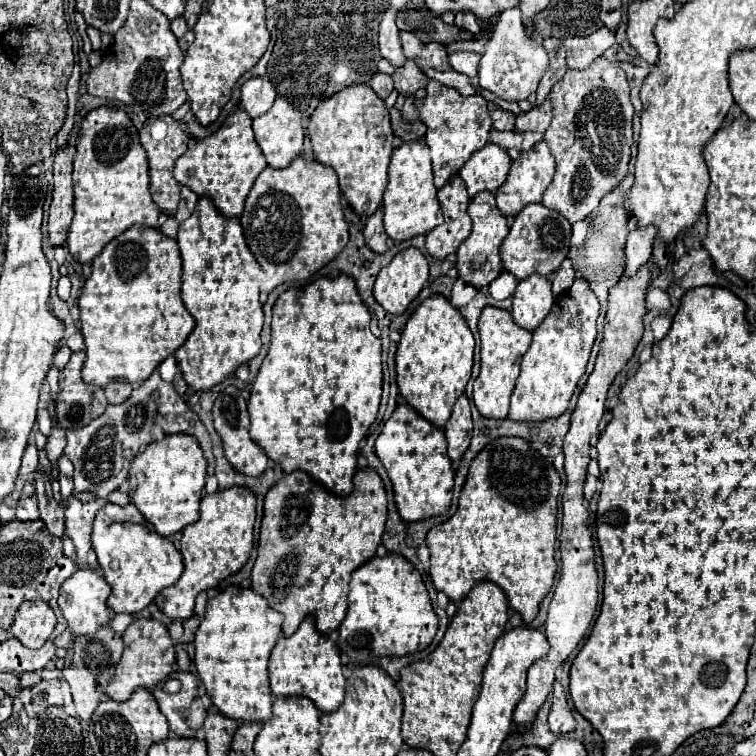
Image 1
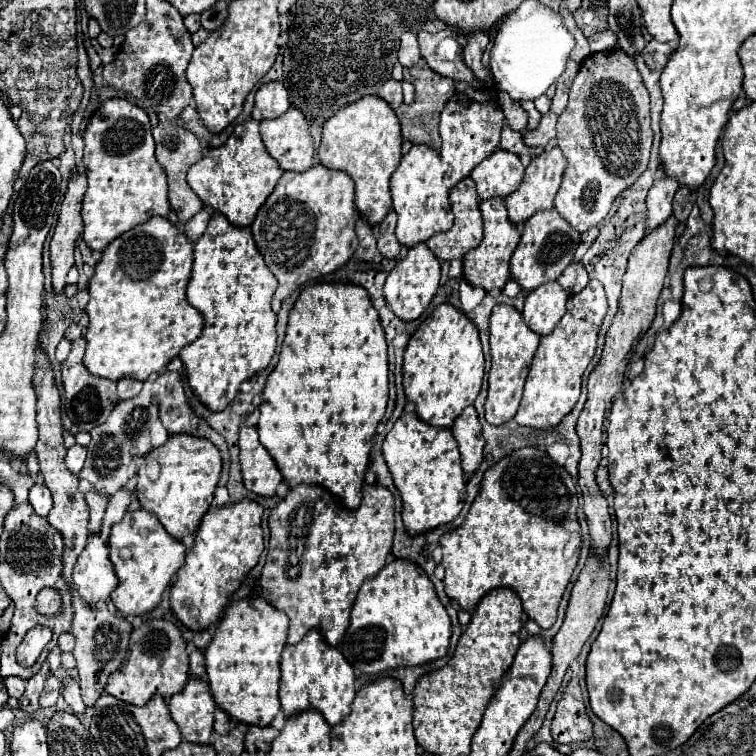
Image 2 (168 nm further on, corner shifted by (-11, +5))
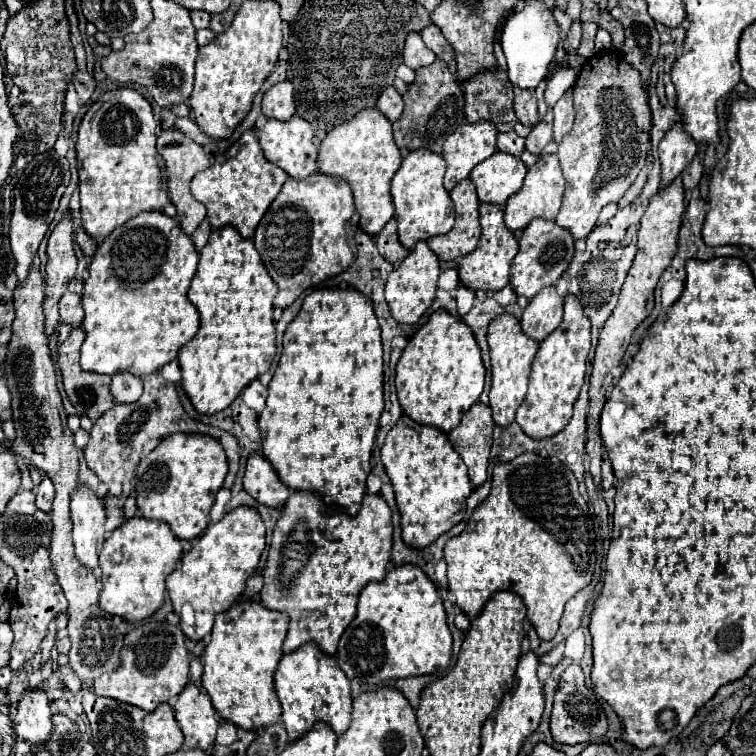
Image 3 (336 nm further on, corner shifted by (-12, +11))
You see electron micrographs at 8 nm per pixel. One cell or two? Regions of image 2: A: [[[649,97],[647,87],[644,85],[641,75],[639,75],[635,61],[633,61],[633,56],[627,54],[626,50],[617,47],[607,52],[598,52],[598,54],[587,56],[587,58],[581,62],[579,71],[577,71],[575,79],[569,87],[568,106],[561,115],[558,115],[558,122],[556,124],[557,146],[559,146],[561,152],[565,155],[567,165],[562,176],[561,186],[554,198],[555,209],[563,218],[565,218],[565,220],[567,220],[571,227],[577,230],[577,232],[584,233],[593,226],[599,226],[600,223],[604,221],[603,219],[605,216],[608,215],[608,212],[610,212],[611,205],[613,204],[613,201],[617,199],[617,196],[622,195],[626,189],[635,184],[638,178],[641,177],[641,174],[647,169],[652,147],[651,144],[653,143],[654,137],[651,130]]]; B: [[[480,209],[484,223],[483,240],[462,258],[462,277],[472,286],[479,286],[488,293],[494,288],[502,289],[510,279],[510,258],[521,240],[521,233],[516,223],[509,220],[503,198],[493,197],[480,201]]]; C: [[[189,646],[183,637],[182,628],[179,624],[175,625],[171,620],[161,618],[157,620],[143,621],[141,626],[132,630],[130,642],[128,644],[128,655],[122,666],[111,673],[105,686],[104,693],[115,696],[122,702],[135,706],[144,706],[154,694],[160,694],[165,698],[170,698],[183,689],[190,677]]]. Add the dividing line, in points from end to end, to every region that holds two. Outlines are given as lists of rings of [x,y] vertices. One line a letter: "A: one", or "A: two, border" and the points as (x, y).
A: one
B: one
C: one

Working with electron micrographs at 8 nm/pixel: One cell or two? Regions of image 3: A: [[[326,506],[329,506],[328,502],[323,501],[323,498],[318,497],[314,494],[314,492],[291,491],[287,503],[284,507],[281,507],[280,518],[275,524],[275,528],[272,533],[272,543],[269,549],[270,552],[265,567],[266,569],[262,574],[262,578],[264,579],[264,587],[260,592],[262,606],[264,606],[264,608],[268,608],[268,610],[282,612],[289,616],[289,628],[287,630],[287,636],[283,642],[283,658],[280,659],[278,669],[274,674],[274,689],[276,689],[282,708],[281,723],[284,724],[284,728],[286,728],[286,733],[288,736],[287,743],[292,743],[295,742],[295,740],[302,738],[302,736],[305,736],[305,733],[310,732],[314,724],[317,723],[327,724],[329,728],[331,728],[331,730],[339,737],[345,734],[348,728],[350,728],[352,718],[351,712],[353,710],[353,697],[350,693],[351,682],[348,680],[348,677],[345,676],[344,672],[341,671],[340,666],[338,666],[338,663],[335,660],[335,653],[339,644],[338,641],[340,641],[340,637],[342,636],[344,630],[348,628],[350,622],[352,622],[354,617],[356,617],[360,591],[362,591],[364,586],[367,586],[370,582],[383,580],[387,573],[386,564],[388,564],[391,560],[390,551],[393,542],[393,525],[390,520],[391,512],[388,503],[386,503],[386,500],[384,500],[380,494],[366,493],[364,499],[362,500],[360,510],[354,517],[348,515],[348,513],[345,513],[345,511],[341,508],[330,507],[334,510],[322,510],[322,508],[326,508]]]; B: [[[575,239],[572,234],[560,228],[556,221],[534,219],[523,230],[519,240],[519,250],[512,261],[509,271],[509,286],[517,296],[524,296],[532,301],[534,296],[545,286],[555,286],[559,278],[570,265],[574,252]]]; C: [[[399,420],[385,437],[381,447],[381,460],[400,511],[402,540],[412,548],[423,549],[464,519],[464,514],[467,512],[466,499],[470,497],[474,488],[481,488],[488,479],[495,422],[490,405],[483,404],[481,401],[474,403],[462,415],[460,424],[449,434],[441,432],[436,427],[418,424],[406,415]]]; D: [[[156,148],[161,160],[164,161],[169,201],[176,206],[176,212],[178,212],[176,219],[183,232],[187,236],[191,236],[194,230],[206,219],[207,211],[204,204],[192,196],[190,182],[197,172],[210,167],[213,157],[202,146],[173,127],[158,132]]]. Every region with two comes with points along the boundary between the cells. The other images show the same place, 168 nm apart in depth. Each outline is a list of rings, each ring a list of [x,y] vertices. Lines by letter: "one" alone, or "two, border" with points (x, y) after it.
A: two, border (283, 655), (294, 651), (304, 643), (312, 642), (321, 651), (334, 657)
B: one
C: two, border (447, 434), (447, 439), (463, 462), (468, 479), (474, 487)
D: one

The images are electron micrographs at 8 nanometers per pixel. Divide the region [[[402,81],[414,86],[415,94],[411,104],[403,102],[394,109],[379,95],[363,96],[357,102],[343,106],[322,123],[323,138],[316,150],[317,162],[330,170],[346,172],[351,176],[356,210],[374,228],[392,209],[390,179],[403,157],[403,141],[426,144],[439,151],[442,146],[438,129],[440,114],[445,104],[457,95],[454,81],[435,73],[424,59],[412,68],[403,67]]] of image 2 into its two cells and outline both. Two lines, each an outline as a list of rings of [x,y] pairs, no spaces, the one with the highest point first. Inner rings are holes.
[[[424,59],[412,68],[403,67],[402,81],[409,82],[415,90],[413,102],[411,104],[403,102],[396,109],[396,115],[401,123],[402,140],[411,141],[413,144],[426,144],[426,146],[439,151],[442,146],[438,129],[440,114],[445,104],[457,95],[454,81],[435,73]]]
[[[379,95],[363,96],[343,106],[322,123],[323,138],[316,150],[316,160],[330,170],[346,172],[354,182],[354,203],[360,217],[377,228],[392,209],[390,179],[400,164],[403,140],[396,109]]]

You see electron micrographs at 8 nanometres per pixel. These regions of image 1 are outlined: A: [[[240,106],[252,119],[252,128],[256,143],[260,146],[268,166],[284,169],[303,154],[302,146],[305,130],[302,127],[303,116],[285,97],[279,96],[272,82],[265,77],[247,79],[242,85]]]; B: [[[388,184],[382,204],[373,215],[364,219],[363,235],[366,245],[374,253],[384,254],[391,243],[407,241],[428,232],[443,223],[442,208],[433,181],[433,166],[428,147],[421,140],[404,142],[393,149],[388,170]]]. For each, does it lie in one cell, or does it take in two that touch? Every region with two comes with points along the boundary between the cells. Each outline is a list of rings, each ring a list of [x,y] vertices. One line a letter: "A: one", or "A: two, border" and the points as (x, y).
A: two, border (278, 95), (266, 112), (259, 114), (252, 120)
B: two, border (381, 206), (382, 225), (390, 243)

